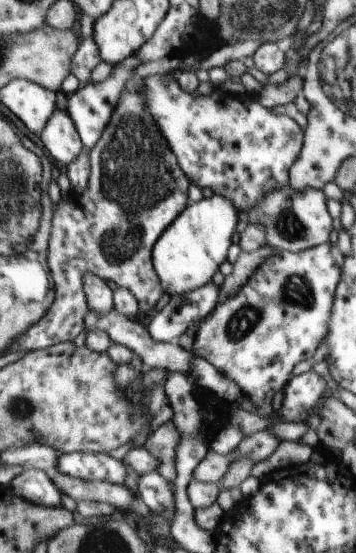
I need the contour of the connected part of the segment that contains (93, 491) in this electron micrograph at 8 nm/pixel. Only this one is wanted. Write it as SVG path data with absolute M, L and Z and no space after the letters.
M56 469L50 473L50 479L77 502L95 501L115 505L118 510L134 501L134 495L128 487L122 484L113 484L102 480L80 479L71 475L62 474Z

